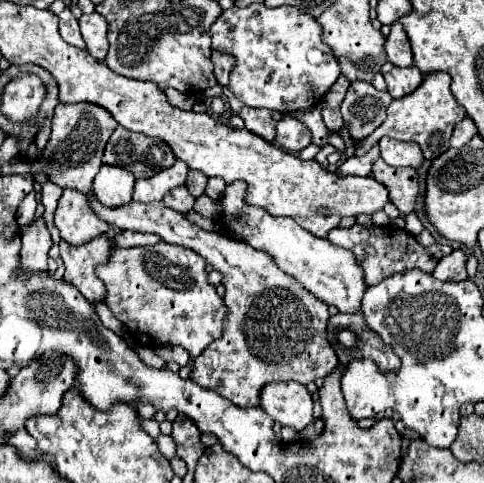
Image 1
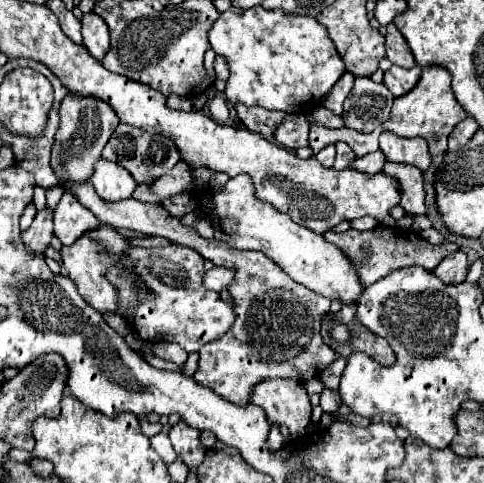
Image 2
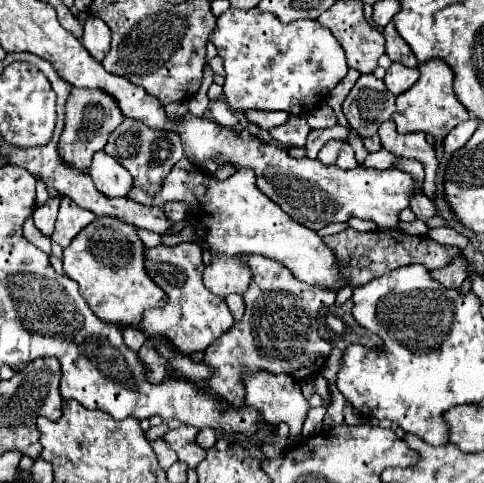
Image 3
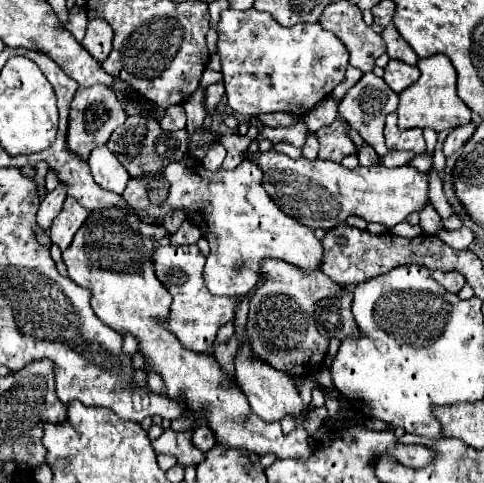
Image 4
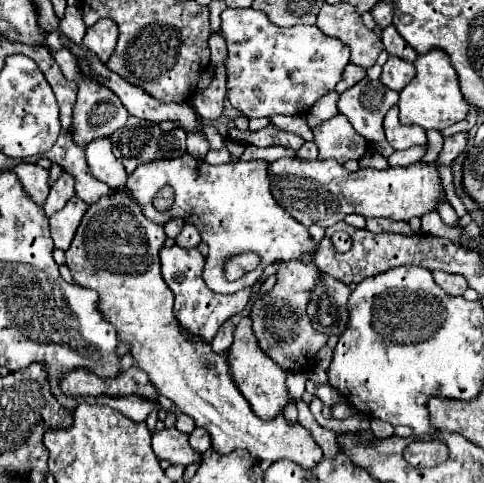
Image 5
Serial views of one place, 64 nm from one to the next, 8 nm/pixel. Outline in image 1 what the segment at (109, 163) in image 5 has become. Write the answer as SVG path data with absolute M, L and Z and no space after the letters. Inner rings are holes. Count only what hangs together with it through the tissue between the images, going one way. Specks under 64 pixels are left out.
M102 164L94 178L92 186L94 194L104 206L116 208L120 204L128 204L134 192L134 176L124 168L116 168L110 164Z

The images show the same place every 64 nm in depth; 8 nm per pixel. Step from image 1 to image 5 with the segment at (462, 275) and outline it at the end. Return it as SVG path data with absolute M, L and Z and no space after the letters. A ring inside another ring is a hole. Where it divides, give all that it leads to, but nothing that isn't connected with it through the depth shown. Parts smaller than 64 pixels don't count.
M434 272L434 282L450 296L462 296L468 288L464 276L458 274L446 274L446 272Z

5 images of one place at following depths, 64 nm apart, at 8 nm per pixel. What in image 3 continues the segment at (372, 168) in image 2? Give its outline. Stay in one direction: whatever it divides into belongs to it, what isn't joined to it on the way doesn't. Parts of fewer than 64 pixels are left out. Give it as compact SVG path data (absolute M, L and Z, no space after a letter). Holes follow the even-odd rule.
M378 150L374 154L370 154L366 160L364 160L364 166L366 168L392 168L394 162L400 160L400 156L394 156L390 152L384 152L384 150Z

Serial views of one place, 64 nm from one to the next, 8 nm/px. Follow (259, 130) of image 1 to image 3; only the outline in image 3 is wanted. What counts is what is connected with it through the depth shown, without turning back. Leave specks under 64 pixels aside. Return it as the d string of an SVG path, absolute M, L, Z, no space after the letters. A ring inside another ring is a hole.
M244 112L246 118L264 130L270 130L274 126L282 126L288 120L288 114L284 112Z

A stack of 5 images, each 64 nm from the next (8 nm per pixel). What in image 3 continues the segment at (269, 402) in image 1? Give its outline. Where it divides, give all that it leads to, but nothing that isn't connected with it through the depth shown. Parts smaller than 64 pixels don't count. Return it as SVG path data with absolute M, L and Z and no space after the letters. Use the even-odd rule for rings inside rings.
M258 370L258 372L246 374L242 382L244 382L244 390L246 390L244 404L254 408L254 410L258 410L266 424L274 424L276 426L280 422L286 422L290 426L290 434L292 436L302 432L302 424L304 424L304 418L306 418L306 412L308 412L310 406L308 406L308 400L304 400L298 382L292 380L292 376Z

